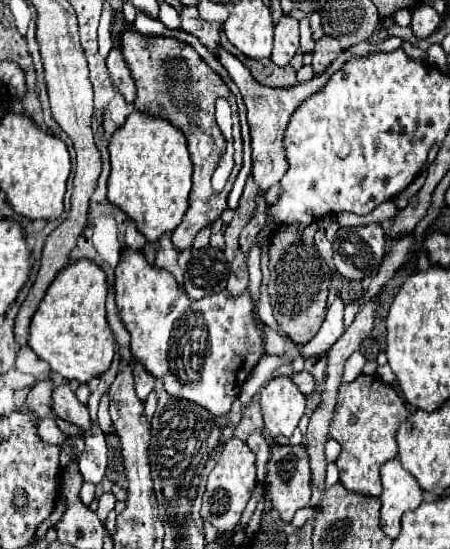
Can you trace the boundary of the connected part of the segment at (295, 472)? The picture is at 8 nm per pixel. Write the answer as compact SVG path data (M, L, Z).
M275 445L271 451L271 459L267 463L267 495L273 501L273 507L279 511L285 523L291 523L297 509L309 505L311 497L311 471L309 471L309 455L305 447L297 445Z

